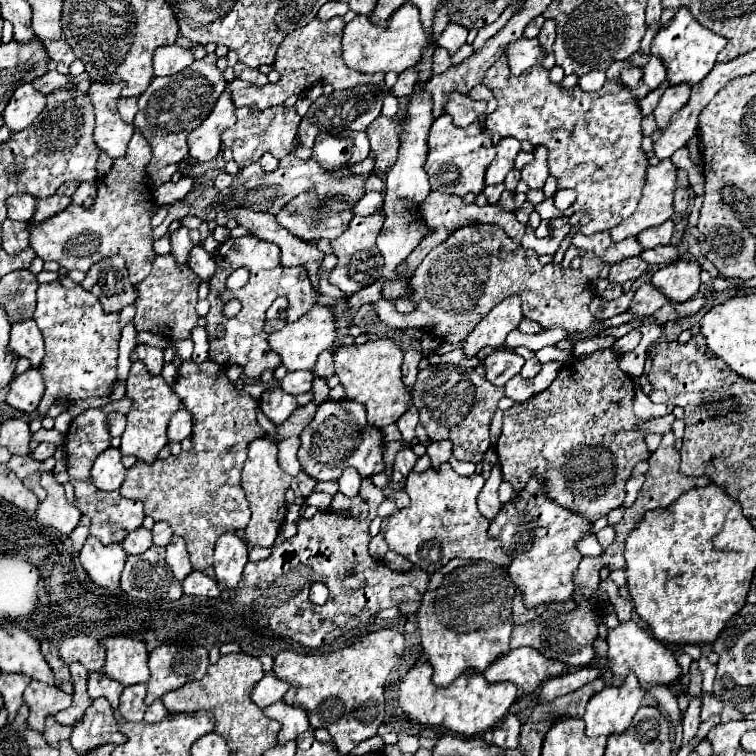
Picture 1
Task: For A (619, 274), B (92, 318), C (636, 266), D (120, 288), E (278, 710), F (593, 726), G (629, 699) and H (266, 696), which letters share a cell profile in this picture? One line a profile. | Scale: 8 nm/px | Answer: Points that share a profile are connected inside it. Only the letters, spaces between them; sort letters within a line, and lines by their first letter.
A C
B
D
E
F G
H

